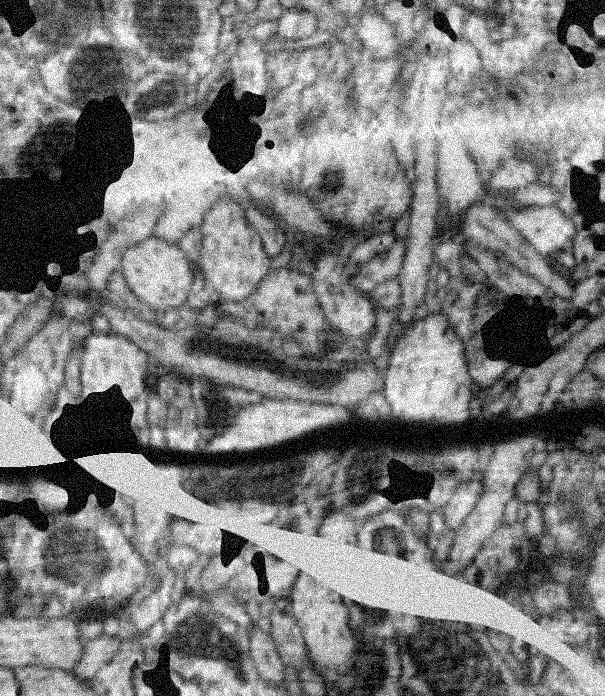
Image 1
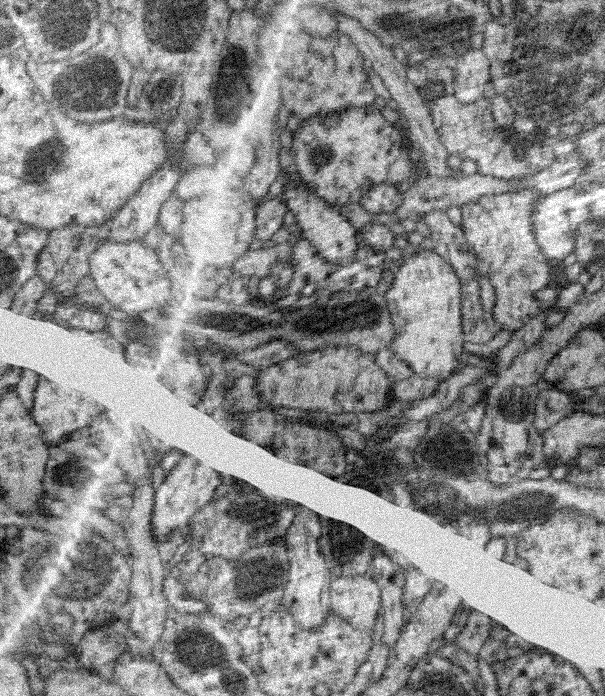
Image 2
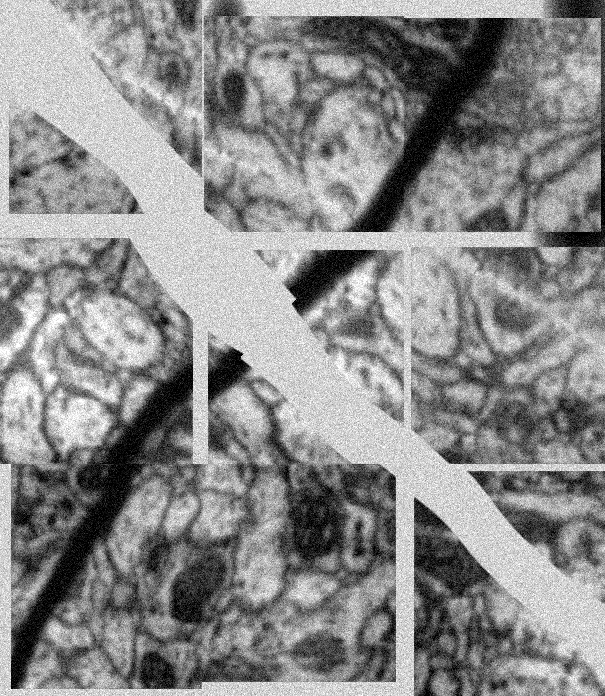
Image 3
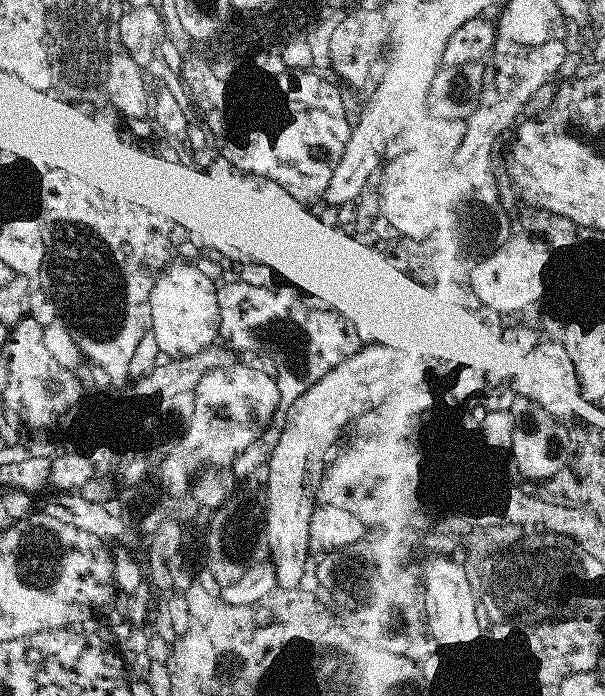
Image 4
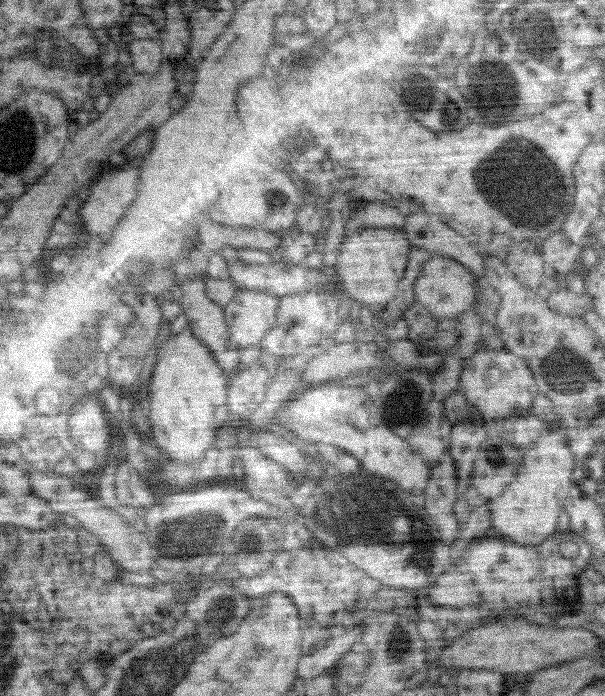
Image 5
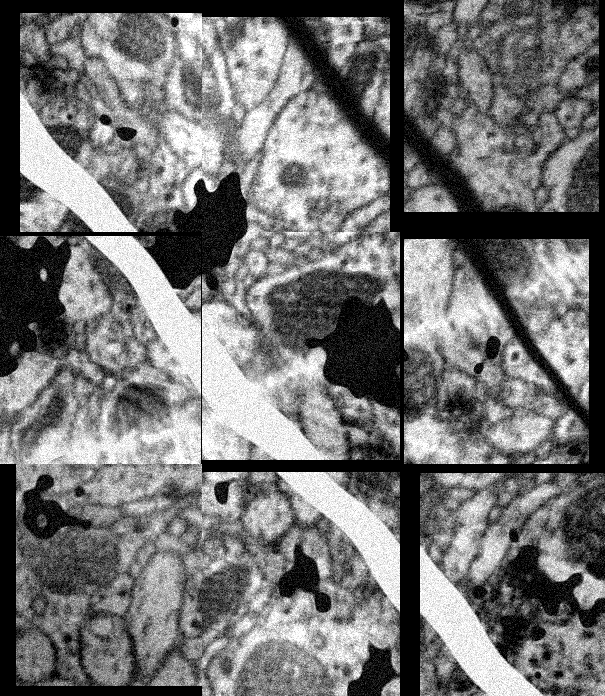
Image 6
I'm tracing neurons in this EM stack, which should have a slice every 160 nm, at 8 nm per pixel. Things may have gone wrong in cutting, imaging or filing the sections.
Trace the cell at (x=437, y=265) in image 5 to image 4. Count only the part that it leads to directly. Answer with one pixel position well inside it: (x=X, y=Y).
(x=522, y=269)

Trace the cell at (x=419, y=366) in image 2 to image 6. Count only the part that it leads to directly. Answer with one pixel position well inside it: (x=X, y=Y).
(x=419, y=267)

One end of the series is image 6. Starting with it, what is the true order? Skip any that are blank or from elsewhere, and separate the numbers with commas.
6, 4, 3, 2, 1, 5

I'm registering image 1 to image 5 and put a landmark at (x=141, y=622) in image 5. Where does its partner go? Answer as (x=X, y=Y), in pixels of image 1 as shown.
(x=472, y=568)

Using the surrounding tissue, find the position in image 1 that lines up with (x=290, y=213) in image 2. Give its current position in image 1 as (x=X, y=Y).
(x=291, y=249)

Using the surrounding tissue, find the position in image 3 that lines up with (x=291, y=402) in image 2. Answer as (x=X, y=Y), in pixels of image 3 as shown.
(x=257, y=450)

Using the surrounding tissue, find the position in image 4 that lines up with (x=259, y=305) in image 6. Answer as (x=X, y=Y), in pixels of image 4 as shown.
(x=339, y=346)

